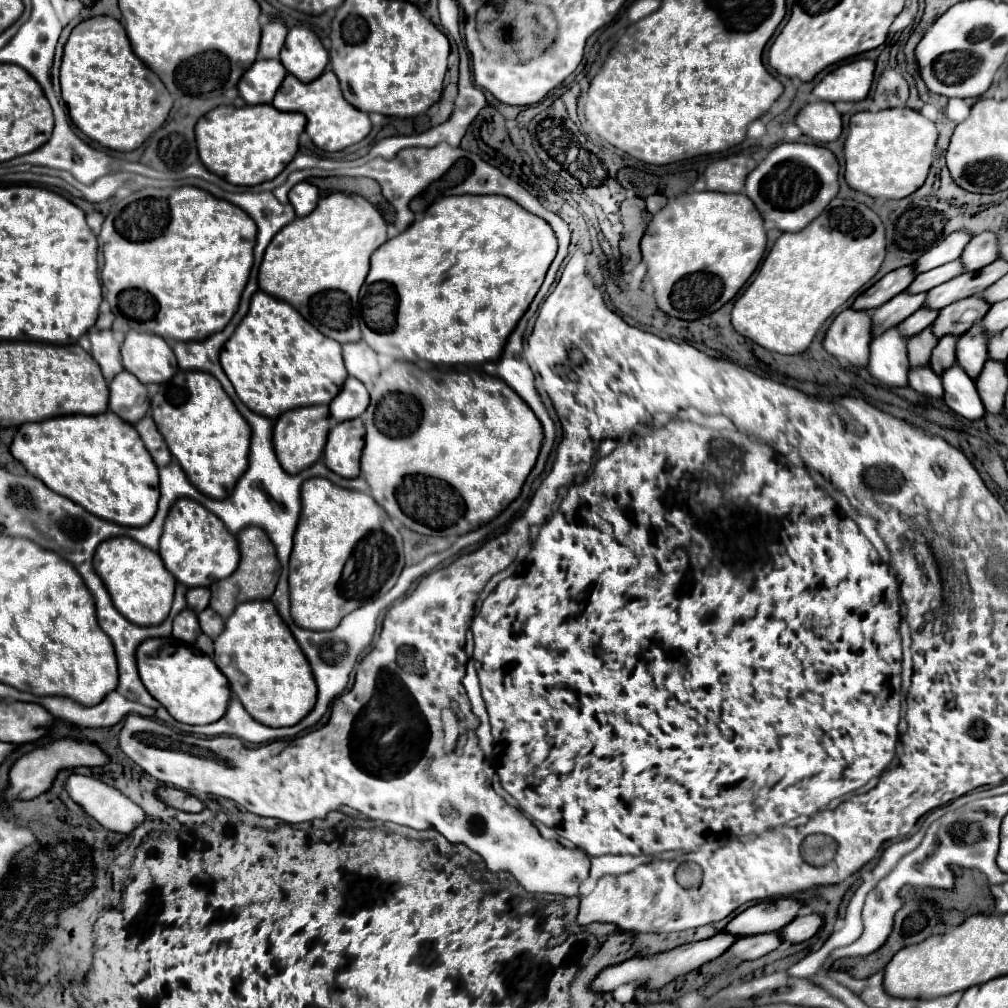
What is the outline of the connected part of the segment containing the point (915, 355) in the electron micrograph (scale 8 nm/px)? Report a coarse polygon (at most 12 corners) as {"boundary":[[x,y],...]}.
{"boundary":[[930,329],[908,339],[910,369],[926,367],[938,339]]}

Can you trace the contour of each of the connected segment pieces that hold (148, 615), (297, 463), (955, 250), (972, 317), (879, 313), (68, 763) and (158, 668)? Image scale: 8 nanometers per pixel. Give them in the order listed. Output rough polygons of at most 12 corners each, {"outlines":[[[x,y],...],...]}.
{"outlines":[[[130,537],[98,545],[94,571],[130,623],[158,625],[176,579]],[[328,405],[278,417],[274,449],[288,473],[322,457]],[[950,233],[912,263],[924,273],[960,257],[972,235]],[[978,295],[938,311],[930,329],[962,335],[984,317],[990,305]],[[926,293],[896,295],[872,313],[872,337],[922,307]],[[64,737],[14,761],[6,799],[34,799],[60,769],[102,767],[98,745]],[[174,637],[136,651],[144,687],[174,719],[226,713],[228,679]]]}

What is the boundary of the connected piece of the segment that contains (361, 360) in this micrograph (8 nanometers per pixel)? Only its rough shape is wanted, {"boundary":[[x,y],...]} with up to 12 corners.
{"boundary":[[364,339],[344,343],[348,375],[370,389],[380,375],[378,353]]}

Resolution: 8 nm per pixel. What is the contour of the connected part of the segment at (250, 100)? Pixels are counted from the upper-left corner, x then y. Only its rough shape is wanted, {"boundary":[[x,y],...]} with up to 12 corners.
{"boundary":[[254,61],[238,81],[248,105],[272,103],[286,69]]}

